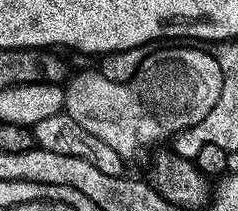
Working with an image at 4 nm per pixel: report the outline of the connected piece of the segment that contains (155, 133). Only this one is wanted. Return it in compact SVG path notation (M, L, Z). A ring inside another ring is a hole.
M189 48L170 49L166 53L166 69L139 72L132 83L116 81L102 71L75 72L64 85L64 112L76 119L84 131L96 135L96 139L104 139L104 143L108 143L108 147L112 147L123 162L130 163L144 156L146 149L153 150L179 133L199 125L212 107L216 107L222 86L220 71L216 71L215 64L202 59L198 61L198 73L190 73L194 62Z

